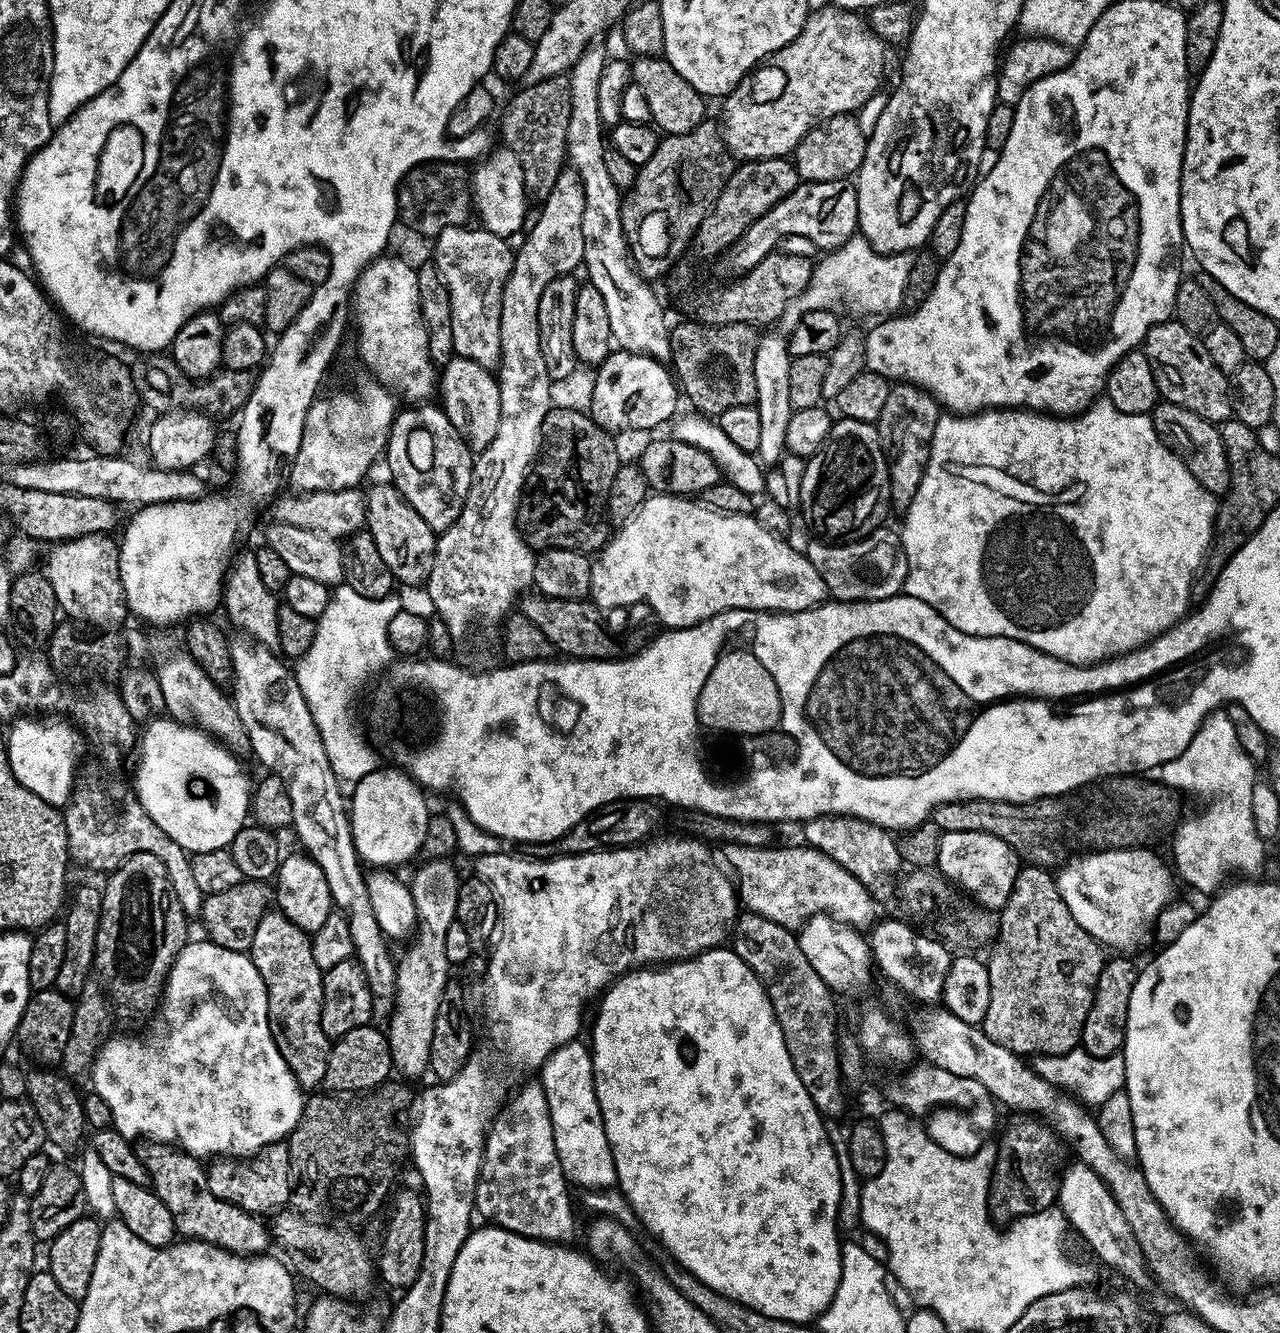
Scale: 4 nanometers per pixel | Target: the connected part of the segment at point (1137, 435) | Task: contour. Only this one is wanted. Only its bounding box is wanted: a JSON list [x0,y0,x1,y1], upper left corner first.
[899,398,1217,664]

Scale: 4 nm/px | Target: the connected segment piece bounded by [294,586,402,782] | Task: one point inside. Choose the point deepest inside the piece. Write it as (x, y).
(350, 638)

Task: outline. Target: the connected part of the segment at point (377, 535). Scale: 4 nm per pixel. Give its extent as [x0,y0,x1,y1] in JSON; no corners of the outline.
[366,482,437,584]

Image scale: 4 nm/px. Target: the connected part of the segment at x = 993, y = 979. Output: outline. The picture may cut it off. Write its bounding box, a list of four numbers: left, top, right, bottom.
[982,866,1106,1056]

